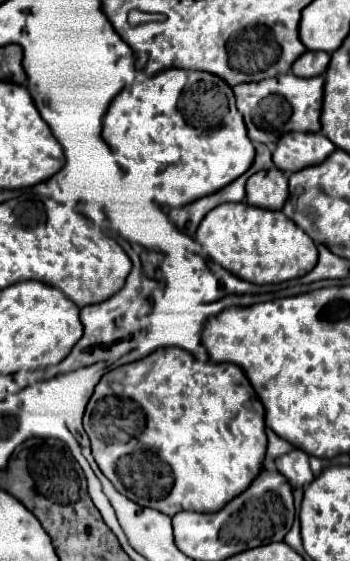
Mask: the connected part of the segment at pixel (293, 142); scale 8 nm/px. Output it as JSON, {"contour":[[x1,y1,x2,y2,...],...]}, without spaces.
{"contour":[[286,131,276,143,272,161,280,171,294,173,302,167,322,163,334,149,334,143,322,133]]}

